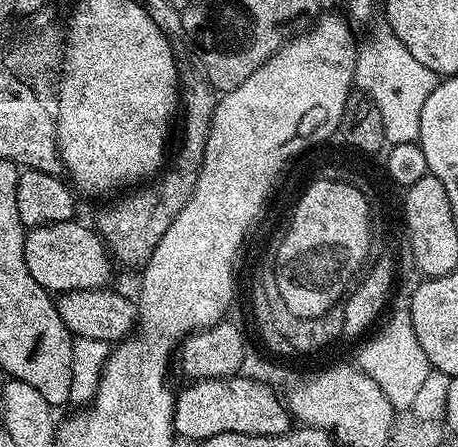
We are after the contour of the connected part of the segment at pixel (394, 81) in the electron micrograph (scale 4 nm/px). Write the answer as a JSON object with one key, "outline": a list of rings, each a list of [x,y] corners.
{"outline":[[[384,21],[378,23],[378,27],[370,33],[369,41],[365,45],[363,43],[358,46],[357,64],[353,77],[356,86],[364,94],[369,95],[371,101],[375,101],[376,107],[379,108],[379,113],[383,117],[383,133],[385,134],[386,144],[416,143],[419,140],[419,117],[423,117],[423,104],[437,88],[439,77],[434,71],[427,69],[427,65],[419,65],[419,61],[415,61],[415,57],[411,57],[407,45],[403,45],[403,41],[399,41],[399,37],[395,37],[395,33],[389,28],[388,23]]]}

